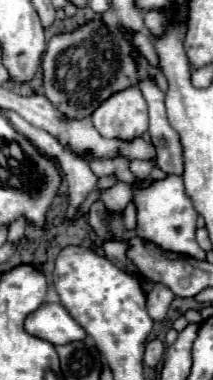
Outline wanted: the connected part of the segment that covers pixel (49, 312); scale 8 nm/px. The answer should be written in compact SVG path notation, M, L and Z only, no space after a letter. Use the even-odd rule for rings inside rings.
M52 301L42 303L34 313L26 317L24 331L54 345L84 341L86 337L84 329L68 315L68 311L60 303Z

